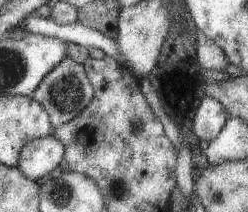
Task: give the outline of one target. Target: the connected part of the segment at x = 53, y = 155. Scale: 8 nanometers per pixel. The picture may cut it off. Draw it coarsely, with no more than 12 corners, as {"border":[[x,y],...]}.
{"border":[[50,134],[30,140],[16,167],[42,181],[61,162],[63,144]]}

